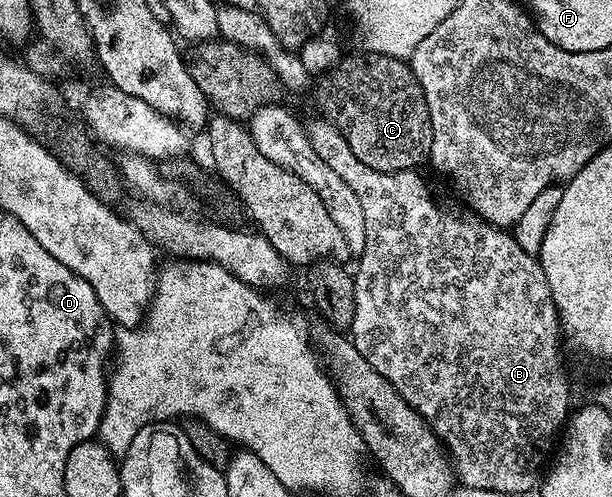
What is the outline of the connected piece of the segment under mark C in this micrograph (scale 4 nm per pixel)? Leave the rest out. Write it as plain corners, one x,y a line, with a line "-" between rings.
376,52
362,55
344,55
332,72
318,77
313,88
315,104
319,107
318,115
328,120
345,138
345,142
349,142
353,154
357,154
365,166
373,166
373,170
409,172
418,169
418,164
426,165
433,146
433,122
429,118
425,90
421,90
421,82
417,82
410,63

